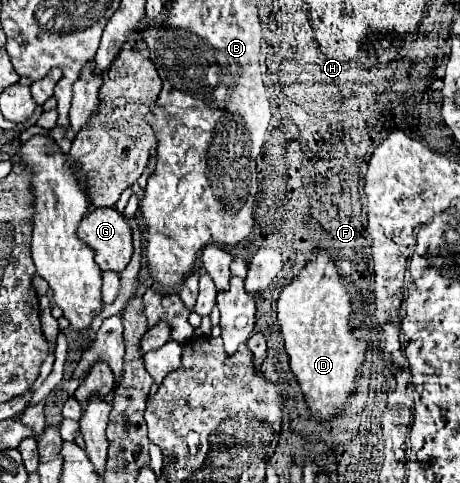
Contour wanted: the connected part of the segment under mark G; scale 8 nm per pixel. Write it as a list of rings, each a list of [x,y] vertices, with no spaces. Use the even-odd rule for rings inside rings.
[[[114,208],[92,210],[78,226],[76,236],[96,252],[102,270],[122,272],[132,256],[132,230],[124,216]]]

